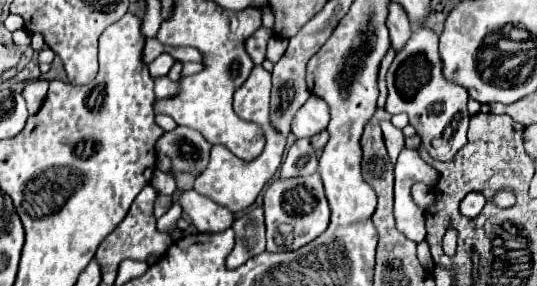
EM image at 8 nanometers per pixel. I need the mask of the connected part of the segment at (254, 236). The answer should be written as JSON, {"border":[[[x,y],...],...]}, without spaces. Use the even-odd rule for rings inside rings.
{"border":[[[262,208],[250,210],[246,216],[238,218],[232,226],[236,232],[236,246],[230,252],[226,266],[238,268],[248,258],[260,254],[266,250],[266,238],[264,238],[264,212]]]}

